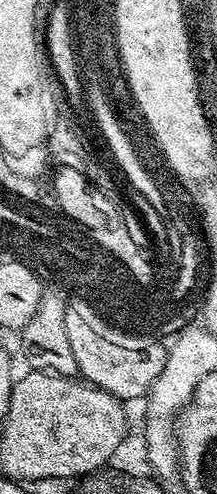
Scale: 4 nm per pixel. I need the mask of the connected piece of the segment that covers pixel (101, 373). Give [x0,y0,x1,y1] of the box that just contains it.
[65,307,167,402]

